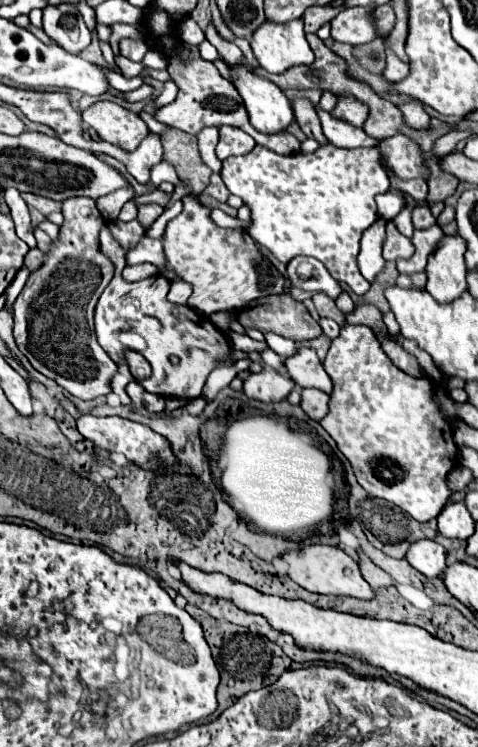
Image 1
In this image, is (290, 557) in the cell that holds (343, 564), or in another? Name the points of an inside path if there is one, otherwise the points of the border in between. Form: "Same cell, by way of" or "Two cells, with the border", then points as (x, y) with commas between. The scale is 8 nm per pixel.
Same cell, by way of (317, 562)

